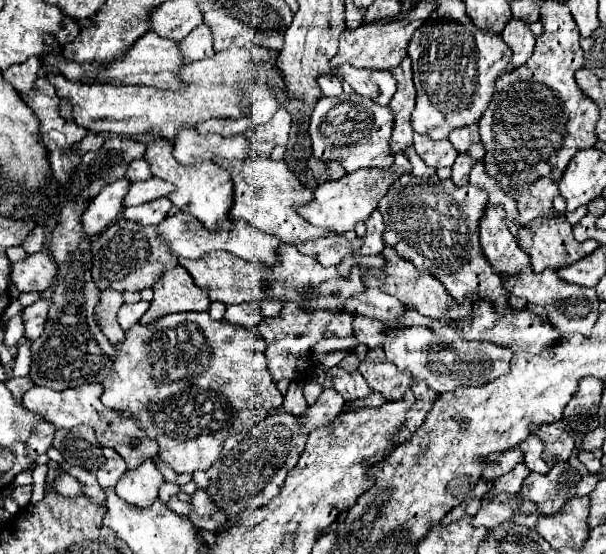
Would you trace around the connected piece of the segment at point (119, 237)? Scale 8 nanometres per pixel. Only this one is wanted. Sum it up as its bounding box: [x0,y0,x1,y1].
[92,219,178,293]

